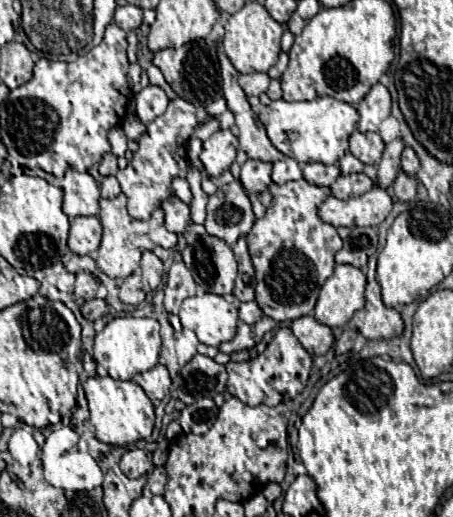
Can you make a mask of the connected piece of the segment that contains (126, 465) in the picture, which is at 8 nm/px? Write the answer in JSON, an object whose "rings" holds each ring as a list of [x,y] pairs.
{"rings":[[[140,448],[126,450],[124,456],[120,458],[120,468],[128,478],[140,478],[144,474],[150,474],[154,470],[152,454],[148,450],[140,450]]]}

